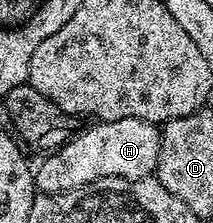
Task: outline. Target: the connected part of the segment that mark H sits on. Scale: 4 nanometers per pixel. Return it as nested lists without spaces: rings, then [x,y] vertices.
[[[123,118],[122,120],[107,120],[104,122],[97,122],[92,125],[94,128],[89,128],[78,131],[74,135],[73,139],[69,140],[62,148],[57,149],[56,152],[50,152],[44,157],[45,160],[41,165],[36,165],[35,168],[35,188],[38,193],[43,192],[70,192],[76,188],[82,188],[87,186],[91,182],[96,180],[102,180],[110,176],[111,178],[123,178],[124,180],[144,180],[152,177],[157,171],[157,163],[159,162],[159,150],[161,149],[161,128],[158,125],[147,122],[146,120],[140,120],[139,118]]]

